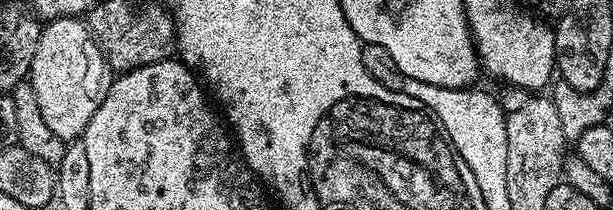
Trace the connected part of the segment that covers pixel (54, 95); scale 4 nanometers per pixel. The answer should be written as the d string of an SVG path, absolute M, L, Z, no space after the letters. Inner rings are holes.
M78 17L57 18L42 27L29 81L33 92L37 92L45 125L66 144L82 139L89 120L93 120L93 112L101 108L101 100L109 92L113 71L87 30L86 21Z

